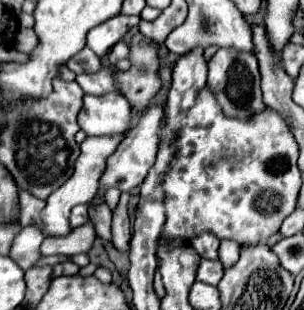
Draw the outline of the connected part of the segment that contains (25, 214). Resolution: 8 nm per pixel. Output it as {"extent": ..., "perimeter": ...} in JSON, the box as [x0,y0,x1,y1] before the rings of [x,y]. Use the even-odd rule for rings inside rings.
{"extent":[18,191,44,227],"perimeter":[[[18,191],[18,197],[20,197],[20,225],[26,227],[30,223],[36,223],[38,227],[42,227],[40,211],[44,207],[44,201],[30,195],[30,191]]]}

